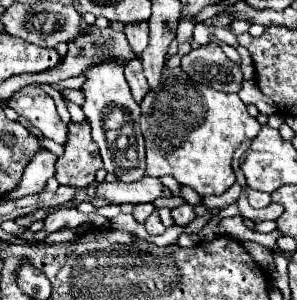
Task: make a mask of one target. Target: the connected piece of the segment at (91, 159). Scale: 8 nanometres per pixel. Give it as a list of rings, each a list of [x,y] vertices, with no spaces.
[[[87,122],[69,124],[69,140],[65,154],[57,160],[55,178],[59,184],[83,188],[95,182],[95,172],[103,168],[99,148],[91,140],[91,128]]]

